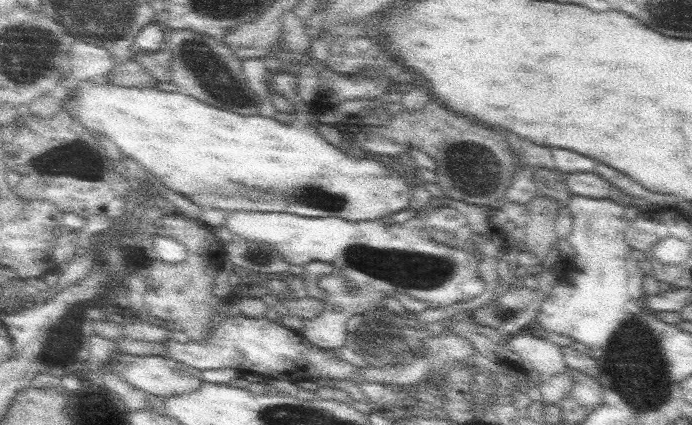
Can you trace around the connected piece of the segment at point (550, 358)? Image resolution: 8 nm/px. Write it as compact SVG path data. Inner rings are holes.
M523 331L508 338L508 345L512 351L520 354L524 360L536 362L544 370L544 374L553 377L562 374L568 366L562 354L562 348L554 342L544 340L544 336L537 333Z

